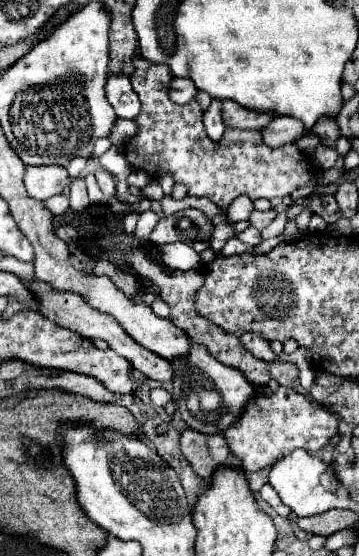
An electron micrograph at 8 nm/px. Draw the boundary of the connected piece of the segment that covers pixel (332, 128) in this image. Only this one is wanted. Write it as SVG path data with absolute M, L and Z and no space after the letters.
M324 118L312 132L316 136L320 136L320 144L322 146L328 146L328 148L334 148L336 146L336 140L340 138L338 124L334 120L330 120L330 118Z

